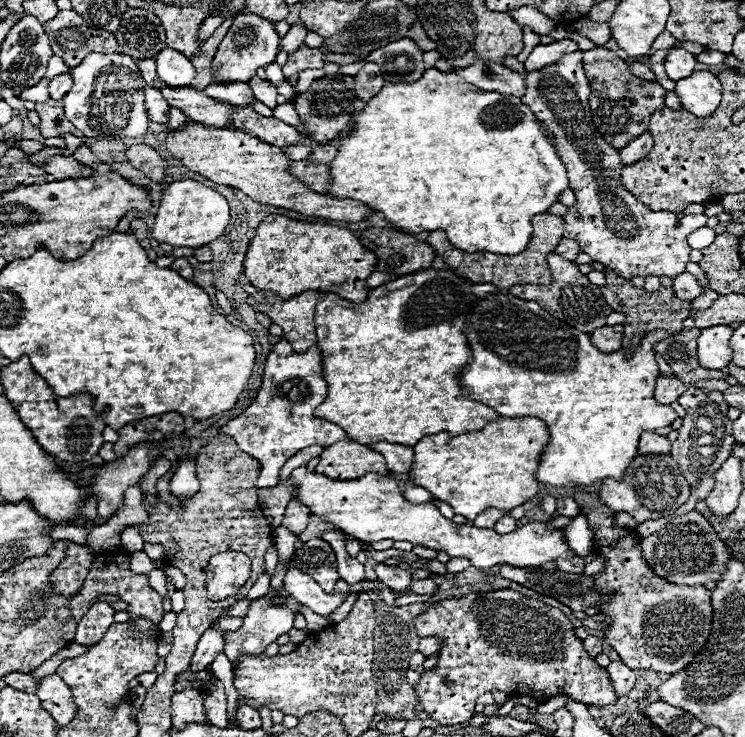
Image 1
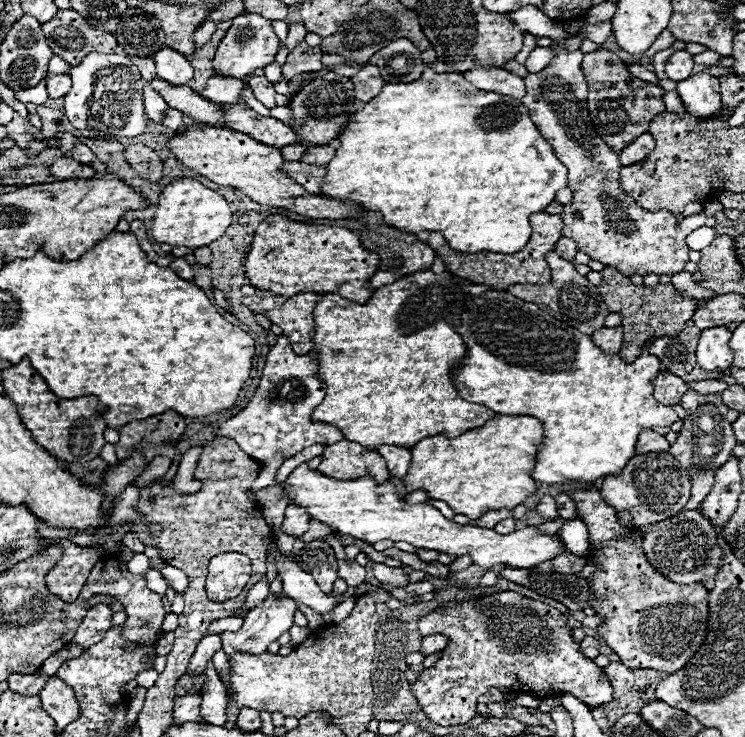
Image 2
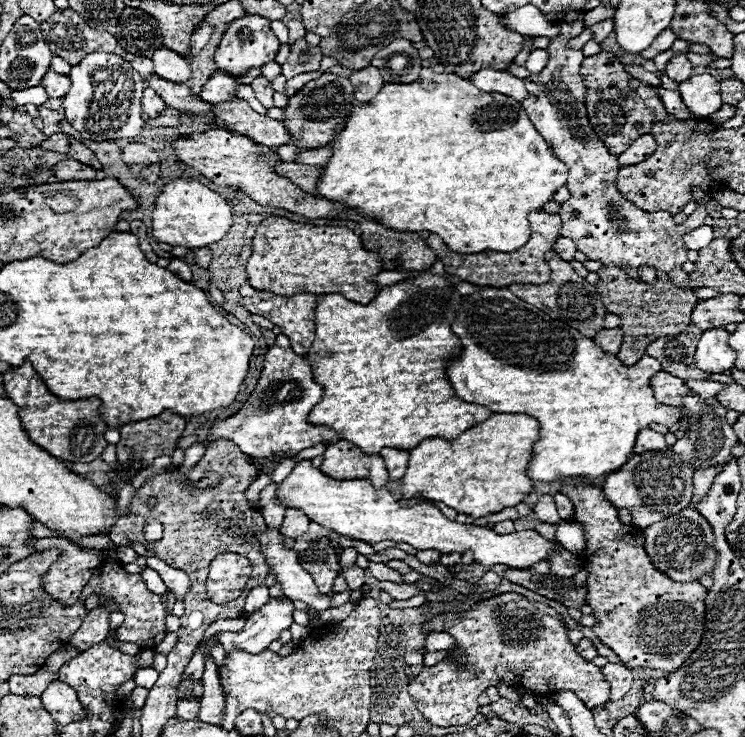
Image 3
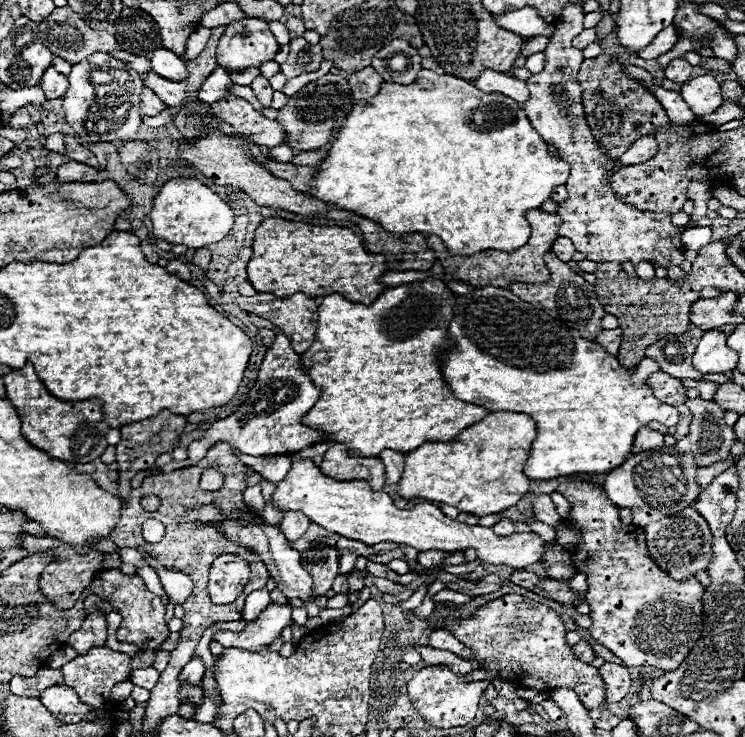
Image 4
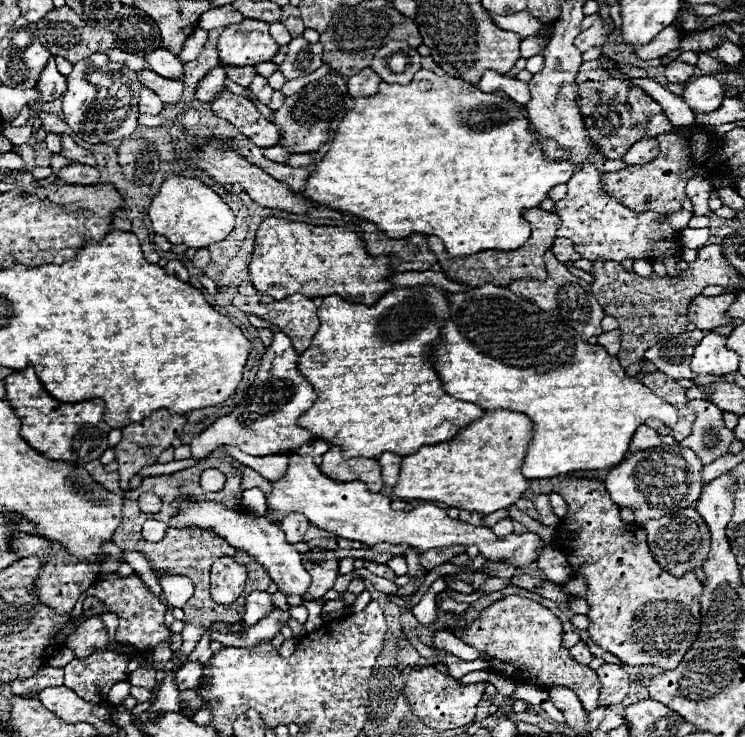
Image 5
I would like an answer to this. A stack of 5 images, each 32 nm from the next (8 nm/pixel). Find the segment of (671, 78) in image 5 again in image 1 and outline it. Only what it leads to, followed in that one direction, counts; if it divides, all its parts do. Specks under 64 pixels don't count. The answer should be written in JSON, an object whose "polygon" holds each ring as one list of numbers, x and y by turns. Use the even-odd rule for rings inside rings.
{"polygon":[[670,48,668,56,666,56,666,74,672,80,680,80,686,78,688,74,694,72,696,66,696,56,686,52,684,48]]}

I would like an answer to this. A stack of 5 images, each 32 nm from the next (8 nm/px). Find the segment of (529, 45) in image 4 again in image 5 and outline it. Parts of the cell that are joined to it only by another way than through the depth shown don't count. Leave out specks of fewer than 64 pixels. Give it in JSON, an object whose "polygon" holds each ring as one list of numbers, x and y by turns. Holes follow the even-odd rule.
{"polygon":[[530,36,522,40,522,56,524,58,530,58,532,54,540,54,546,46,546,40,544,38]]}

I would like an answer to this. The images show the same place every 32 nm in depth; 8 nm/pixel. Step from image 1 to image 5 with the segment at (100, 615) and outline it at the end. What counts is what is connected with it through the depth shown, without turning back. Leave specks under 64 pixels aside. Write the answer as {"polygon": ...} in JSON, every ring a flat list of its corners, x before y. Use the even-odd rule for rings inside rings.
{"polygon":[[90,616,68,638,66,646,74,650,76,658,90,656,90,650,108,650,108,634,100,616]]}

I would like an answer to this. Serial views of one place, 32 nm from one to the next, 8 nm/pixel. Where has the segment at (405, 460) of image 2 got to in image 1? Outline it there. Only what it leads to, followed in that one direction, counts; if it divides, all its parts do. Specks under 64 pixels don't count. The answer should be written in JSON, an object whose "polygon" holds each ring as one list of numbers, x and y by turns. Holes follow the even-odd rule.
{"polygon":[[372,442,368,444,372,450,380,452,386,462,388,462,388,470,392,474,404,474,404,472,410,472,412,468,412,448,408,446,400,446,400,444,390,444,390,442]]}

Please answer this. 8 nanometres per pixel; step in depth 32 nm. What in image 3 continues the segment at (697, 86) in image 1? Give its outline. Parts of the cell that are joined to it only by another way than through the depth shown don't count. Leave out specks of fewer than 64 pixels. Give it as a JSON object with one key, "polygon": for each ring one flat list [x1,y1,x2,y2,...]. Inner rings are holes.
{"polygon":[[696,74,686,82,680,82,678,92,688,110,698,118,706,118,722,106,720,82,710,74]]}

